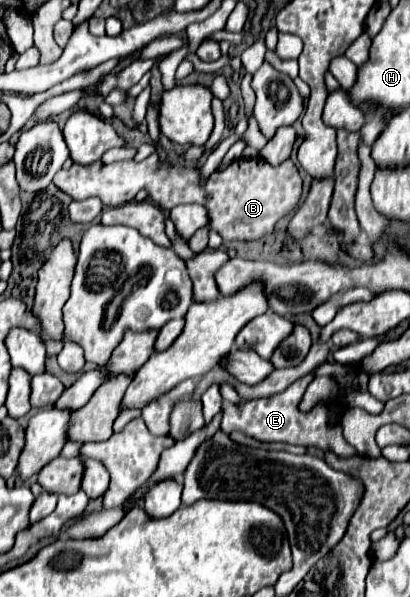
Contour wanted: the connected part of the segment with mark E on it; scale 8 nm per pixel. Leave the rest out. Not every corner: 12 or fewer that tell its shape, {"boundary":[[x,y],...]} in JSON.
{"boundary":[[313,380],[223,406],[221,430],[261,442],[357,452],[325,404],[299,412]]}

